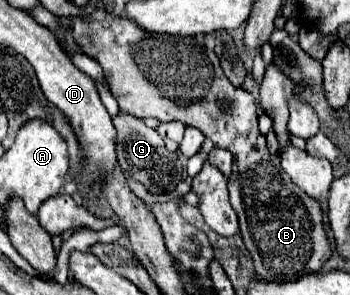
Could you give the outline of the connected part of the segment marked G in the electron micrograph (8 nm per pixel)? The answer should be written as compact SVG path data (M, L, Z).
M119 113L113 119L113 125L115 125L117 137L119 137L117 159L119 159L121 171L125 175L131 175L139 183L143 183L151 195L175 191L175 187L183 181L183 163L177 157L177 153L171 153L165 149L163 137L155 129L149 129L139 117L133 117L129 113Z

